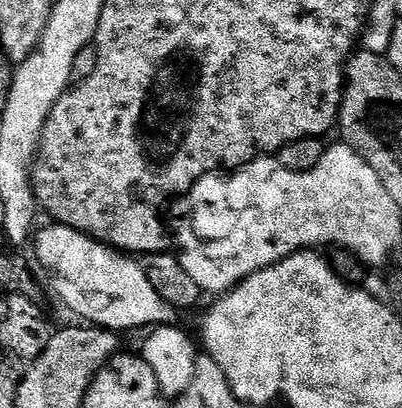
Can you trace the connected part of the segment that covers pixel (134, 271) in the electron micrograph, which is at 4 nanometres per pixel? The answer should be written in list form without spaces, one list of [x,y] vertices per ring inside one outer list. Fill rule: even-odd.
[[[49,223],[39,233],[36,234],[37,257],[43,268],[53,272],[57,293],[62,303],[77,316],[74,318],[114,331],[174,324],[174,309],[161,298],[155,287],[151,287],[151,279],[147,279],[140,260],[102,245],[95,238],[66,225]]]

